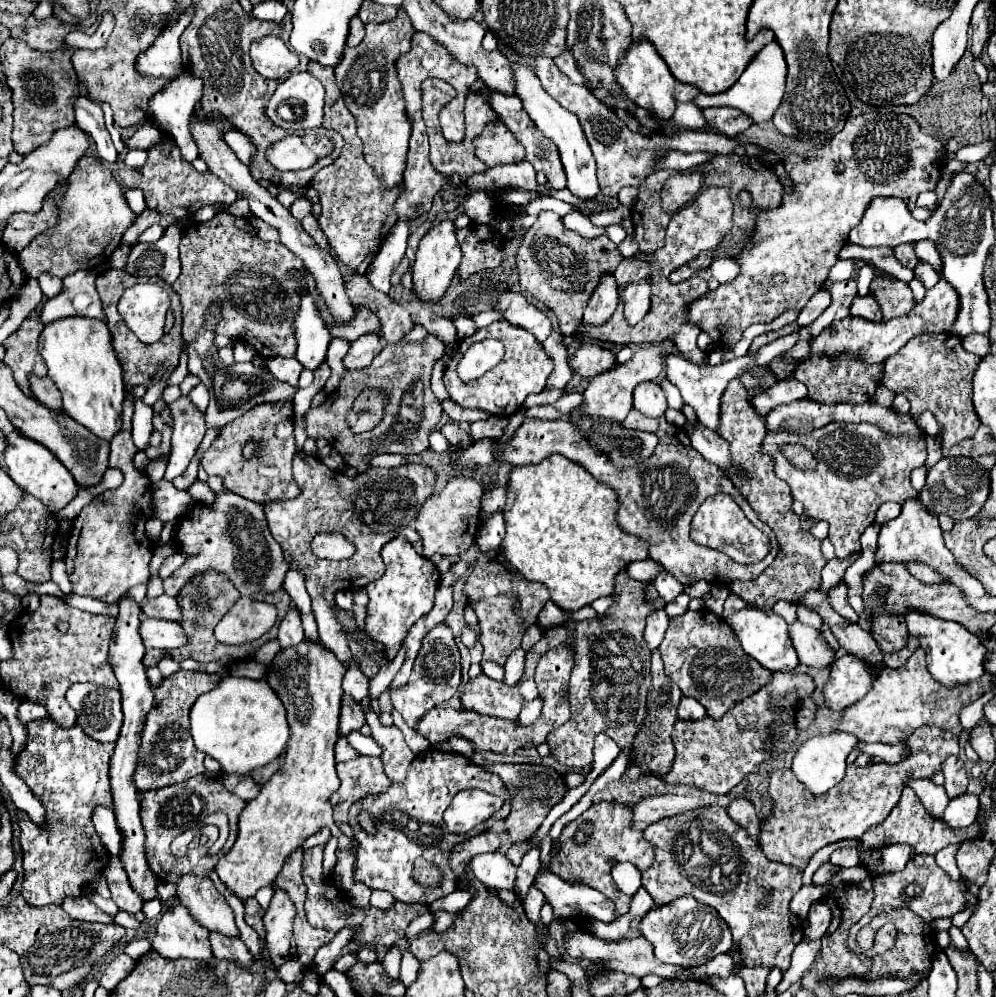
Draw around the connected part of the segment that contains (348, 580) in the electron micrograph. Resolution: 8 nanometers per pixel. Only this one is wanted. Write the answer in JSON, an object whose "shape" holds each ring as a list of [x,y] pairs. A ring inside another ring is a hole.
{"shape":[[[298,453],[294,457],[294,479],[300,487],[300,495],[280,503],[264,505],[268,527],[274,539],[284,549],[284,559],[290,563],[290,569],[306,575],[306,589],[312,597],[312,609],[316,613],[320,643],[328,647],[340,661],[350,661],[352,655],[348,649],[348,639],[342,627],[336,623],[330,607],[334,605],[336,591],[356,591],[384,575],[384,563],[380,559],[380,549],[384,543],[392,541],[396,535],[410,537],[410,543],[418,553],[422,553],[422,541],[416,529],[412,527],[420,507],[426,499],[432,497],[436,489],[436,473],[428,465],[408,463],[392,469],[372,467],[370,471],[348,477],[342,471],[330,471],[316,455]],[[322,531],[336,531],[348,537],[356,547],[356,553],[350,559],[328,561],[312,553],[310,543],[314,535]]]}

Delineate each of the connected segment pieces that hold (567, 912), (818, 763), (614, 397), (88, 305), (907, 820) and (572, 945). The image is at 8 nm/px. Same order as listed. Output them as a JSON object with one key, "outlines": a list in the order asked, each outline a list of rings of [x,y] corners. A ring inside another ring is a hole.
{"outlines":[[[[559,839],[553,842],[550,855],[542,861],[544,871],[534,881],[534,885],[544,893],[546,901],[554,909],[554,921],[562,923],[566,919],[580,915],[598,921],[614,921],[612,903],[602,893],[598,893],[588,885],[586,887],[570,885],[548,871],[548,863],[551,863],[552,857],[557,855],[559,844]]],[[[832,733],[832,735],[824,735],[824,737],[812,737],[794,755],[792,773],[812,795],[824,795],[828,789],[832,789],[836,783],[842,781],[844,771],[846,771],[846,757],[850,755],[850,751],[854,749],[856,743],[858,743],[858,739],[848,733]]],[[[646,345],[646,347],[638,347],[632,355],[630,361],[622,363],[622,365],[616,365],[612,367],[610,371],[602,373],[602,375],[596,375],[590,379],[590,385],[588,389],[584,391],[584,399],[586,403],[572,411],[572,419],[576,419],[578,415],[586,413],[590,417],[606,417],[606,419],[614,419],[614,421],[624,421],[628,411],[632,409],[632,393],[634,393],[634,387],[638,383],[644,383],[644,381],[654,381],[656,377],[660,377],[662,369],[664,369],[664,363],[666,363],[666,357],[668,353],[660,347],[660,345]]],[[[66,275],[62,279],[62,291],[50,299],[40,309],[40,323],[50,323],[60,317],[96,317],[104,319],[102,303],[98,299],[96,287],[94,287],[94,275]]],[[[904,789],[902,797],[898,801],[898,805],[892,809],[892,813],[884,819],[884,823],[880,823],[880,827],[872,827],[872,831],[866,831],[862,835],[862,843],[864,847],[886,847],[890,843],[906,843],[910,847],[914,847],[916,853],[928,853],[928,855],[936,855],[942,847],[950,845],[950,843],[960,843],[960,841],[968,841],[968,839],[976,839],[978,835],[978,827],[962,827],[962,829],[952,829],[948,827],[942,819],[932,817],[922,801],[916,797],[916,793],[912,789]]],[[[568,931],[568,939],[566,939],[566,951],[570,957],[580,957],[580,959],[590,959],[590,961],[602,961],[606,967],[614,969],[614,971],[622,971],[626,975],[636,975],[636,977],[644,977],[648,973],[654,973],[662,979],[674,979],[676,973],[684,971],[684,967],[676,967],[676,965],[666,965],[660,963],[652,951],[652,945],[644,939],[644,937],[634,937],[634,939],[622,939],[622,941],[602,941],[596,939],[592,935],[574,931]]]]}

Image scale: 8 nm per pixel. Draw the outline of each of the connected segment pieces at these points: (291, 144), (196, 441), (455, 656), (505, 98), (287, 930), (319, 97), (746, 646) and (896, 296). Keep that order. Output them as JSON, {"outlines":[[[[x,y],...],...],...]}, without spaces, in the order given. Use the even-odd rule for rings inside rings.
{"outlines":[[[[312,133],[304,135],[304,137],[293,135],[276,141],[266,151],[266,159],[278,171],[308,169],[330,151],[332,151],[332,143],[326,137],[318,137]]],[[[180,397],[178,401],[170,403],[170,407],[174,427],[172,427],[172,449],[164,479],[172,481],[188,467],[196,447],[200,445],[206,433],[206,421],[204,413],[200,413],[200,409],[192,401],[188,401],[188,397]]],[[[436,625],[426,639],[422,641],[422,649],[416,657],[412,675],[404,687],[390,689],[390,699],[394,709],[404,717],[408,727],[414,729],[416,719],[420,719],[424,713],[430,711],[430,707],[436,707],[440,703],[446,703],[460,685],[460,653],[454,643],[454,637],[446,625]]],[[[490,91],[488,95],[488,103],[492,107],[492,111],[502,119],[502,123],[516,135],[516,139],[524,145],[526,149],[526,159],[534,165],[534,169],[540,169],[546,177],[548,177],[548,187],[550,189],[564,189],[566,187],[566,179],[564,179],[564,169],[562,169],[562,163],[560,163],[560,157],[556,153],[556,145],[550,143],[550,139],[546,139],[538,129],[536,125],[530,121],[530,117],[524,113],[522,109],[522,103],[518,97],[514,95],[502,95],[502,93],[496,93],[496,91]]],[[[276,889],[270,907],[264,913],[266,945],[272,957],[272,967],[278,967],[288,959],[294,917],[296,917],[296,907],[288,899],[288,893]]],[[[308,71],[304,73],[290,73],[286,81],[282,81],[266,105],[266,115],[272,119],[274,125],[282,129],[316,129],[324,121],[324,87],[322,83],[312,77]],[[286,101],[298,101],[304,107],[302,121],[284,121],[278,117],[276,107]]],[[[728,595],[726,603],[724,603],[724,613],[722,617],[726,619],[726,623],[732,627],[732,633],[736,635],[736,639],[740,641],[742,649],[754,657],[760,665],[764,665],[770,671],[788,671],[798,667],[798,657],[796,651],[788,639],[788,625],[782,617],[778,617],[776,613],[772,613],[772,609],[758,609],[758,607],[750,607],[748,603],[744,603],[744,599],[736,597],[736,595]]],[[[876,277],[870,283],[870,295],[882,307],[884,321],[894,319],[894,317],[904,317],[916,305],[908,283],[898,281],[894,277]]]]}

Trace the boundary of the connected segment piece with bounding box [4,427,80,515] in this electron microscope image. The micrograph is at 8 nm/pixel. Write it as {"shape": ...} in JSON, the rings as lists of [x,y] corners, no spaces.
{"shape":[[[12,427],[6,431],[6,443],[8,447],[4,453],[4,461],[6,461],[6,471],[12,477],[12,481],[26,493],[40,499],[40,503],[44,503],[48,511],[52,511],[52,515],[58,515],[78,495],[78,489],[80,489],[78,483],[72,479],[70,471],[44,445],[24,435],[18,435]]]}

